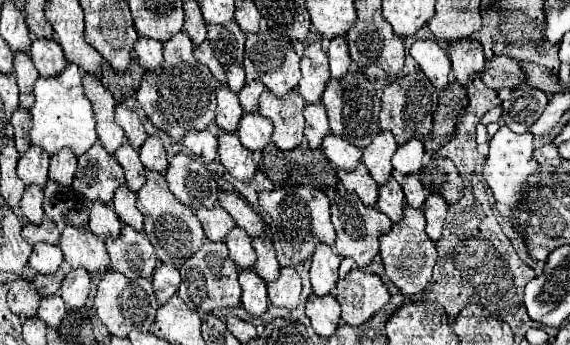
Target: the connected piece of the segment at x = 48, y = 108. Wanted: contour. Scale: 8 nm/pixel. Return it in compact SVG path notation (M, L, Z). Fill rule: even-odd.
M70 63L58 77L38 77L34 85L34 107L32 107L32 129L30 139L32 145L42 147L48 155L58 153L60 149L72 149L76 157L86 153L96 143L96 119L92 113L92 105L82 89L82 73L78 65Z

